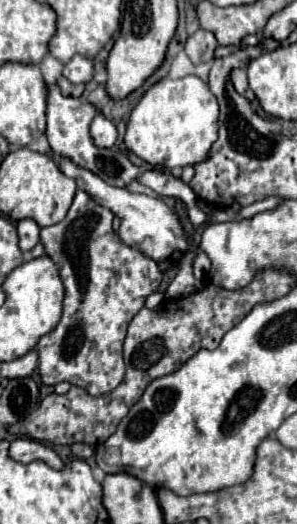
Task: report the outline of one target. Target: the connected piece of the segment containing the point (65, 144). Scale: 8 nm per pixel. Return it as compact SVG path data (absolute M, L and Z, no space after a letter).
M53 85L49 87L49 97L47 97L47 139L51 145L51 151L69 157L75 165L93 171L99 177L107 177L107 181L115 187L125 187L133 179L139 177L141 169L129 161L129 157L117 149L97 149L93 145L93 139L89 132L90 124L95 117L95 107L83 99L75 97L63 97L59 87Z

